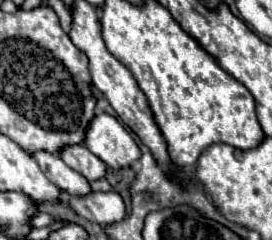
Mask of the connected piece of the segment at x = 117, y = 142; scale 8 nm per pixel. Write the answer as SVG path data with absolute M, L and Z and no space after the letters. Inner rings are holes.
M106 113L94 117L92 125L88 127L88 137L84 137L84 145L116 171L130 167L132 161L140 159L142 155L140 147L124 129L124 125Z

